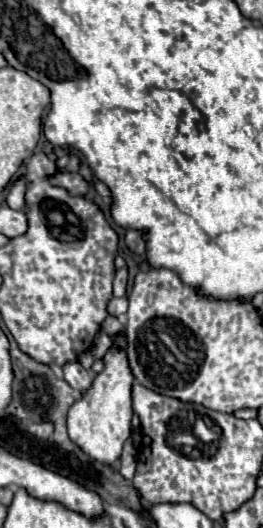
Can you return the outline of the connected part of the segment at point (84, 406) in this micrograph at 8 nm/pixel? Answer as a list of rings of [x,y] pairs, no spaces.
[[[114,338],[114,346],[104,356],[104,370],[94,378],[90,390],[82,394],[78,402],[72,404],[68,412],[68,436],[70,440],[92,460],[114,466],[122,454],[124,442],[130,438],[130,420],[132,420],[132,398],[130,386],[134,376],[126,362],[126,338]]]

